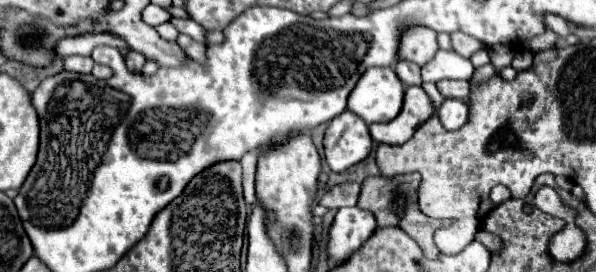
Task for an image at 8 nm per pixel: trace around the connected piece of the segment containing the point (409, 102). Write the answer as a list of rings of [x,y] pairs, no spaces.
[[[408,86],[404,92],[404,104],[400,114],[390,122],[370,124],[370,136],[376,142],[384,144],[404,144],[432,114],[434,108],[422,86]]]

